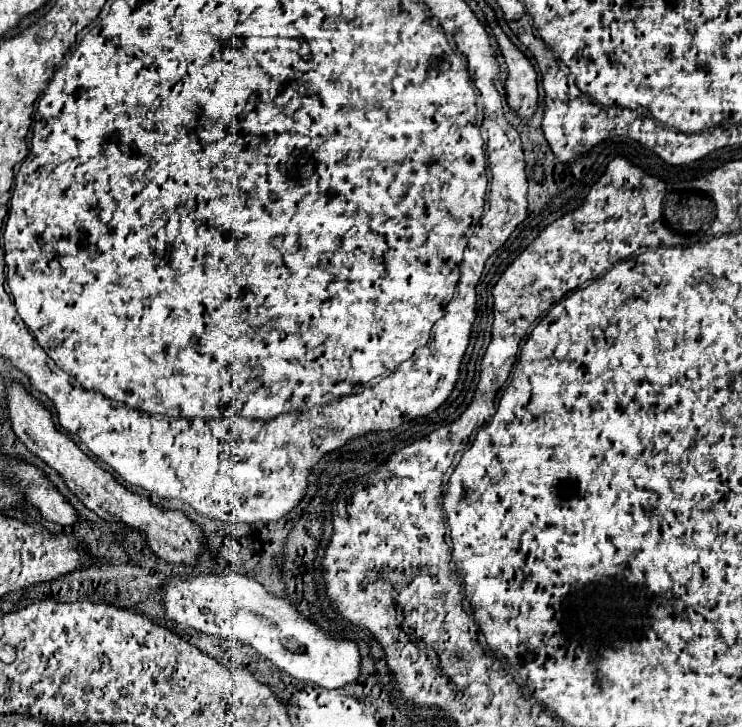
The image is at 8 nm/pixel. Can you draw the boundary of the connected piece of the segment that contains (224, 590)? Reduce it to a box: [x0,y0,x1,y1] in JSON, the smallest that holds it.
[163,574,361,690]

